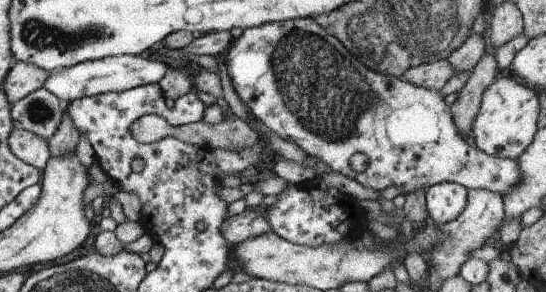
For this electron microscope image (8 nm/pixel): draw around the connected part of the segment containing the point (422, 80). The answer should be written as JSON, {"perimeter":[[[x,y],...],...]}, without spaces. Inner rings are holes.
{"perimeter":[[[446,59],[420,64],[420,67],[413,65],[404,71],[403,79],[418,87],[440,91],[454,74],[454,67]]]}

